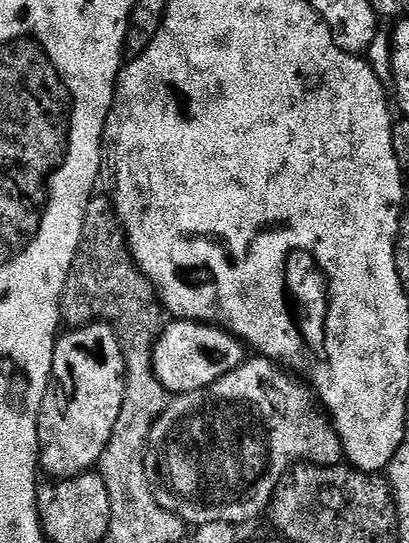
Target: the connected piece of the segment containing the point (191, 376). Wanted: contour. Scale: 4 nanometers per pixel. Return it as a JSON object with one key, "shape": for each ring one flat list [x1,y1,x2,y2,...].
{"shape":[[175,318,163,325,163,333,155,344,153,370,159,384,165,386,168,394,184,396,187,392,201,390,225,374,237,370,237,366,241,366,248,356,243,341,231,332,213,324]]}

